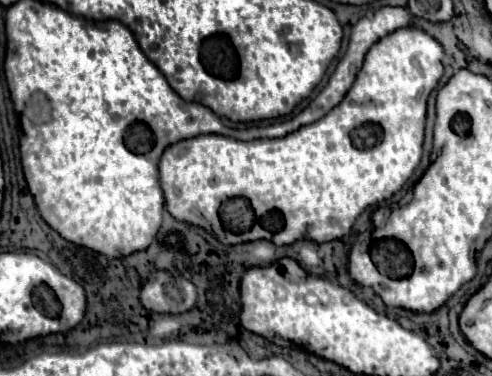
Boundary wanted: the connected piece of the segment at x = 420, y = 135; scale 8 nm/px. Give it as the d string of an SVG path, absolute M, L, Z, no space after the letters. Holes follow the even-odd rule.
M406 27L406 29L398 29L386 37L382 37L378 43L374 43L374 47L370 47L370 51L366 53L364 65L352 85L352 89L346 93L346 97L342 99L342 103L338 107L334 107L328 115L324 115L322 119L318 119L318 123L310 123L310 127L300 127L298 131L282 137L282 139L256 139L256 141L236 141L230 137L222 137L222 135L198 135L198 137L190 137L184 141L178 141L174 145L170 145L162 159L160 159L160 185L166 197L166 209L168 213L176 219L176 221L184 221L184 223L192 223L196 227L206 229L208 233L212 233L220 243L226 245L238 245L238 243L246 243L246 241L258 241L258 239L266 239L272 241L274 245L292 245L294 241L300 239L310 239L316 243L326 243L326 241L334 241L344 237L352 223L358 219L358 215L370 207L376 205L380 201L390 199L394 193L398 193L402 189L402 185L408 181L408 177L414 173L414 169L420 163L422 157L422 141L424 141L424 121L426 121L426 101L430 91L436 87L436 83L440 81L444 67L442 67L442 55L444 49L442 45L432 39L428 33L418 31L414 27ZM238 199L246 199L248 203L248 211L242 207L236 207Z

